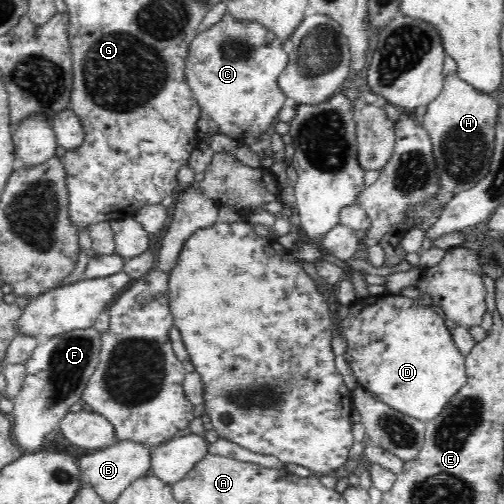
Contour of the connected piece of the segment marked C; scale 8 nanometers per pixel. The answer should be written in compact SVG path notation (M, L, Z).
M227 11L216 24L200 30L190 41L183 60L183 78L200 106L202 115L213 120L220 133L241 140L247 137L260 139L274 123L286 100L275 83L275 76L280 74L288 62L286 49L284 42L268 26L260 22L239 20Z

